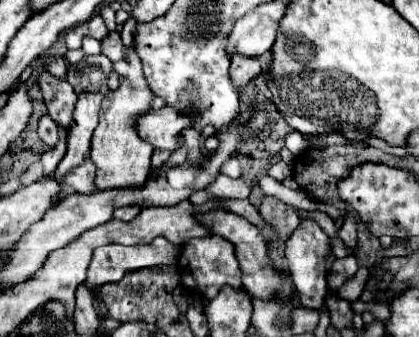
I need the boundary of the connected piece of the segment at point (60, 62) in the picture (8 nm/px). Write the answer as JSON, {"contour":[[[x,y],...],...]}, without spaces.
{"contour":[[[49,56],[47,60],[53,60],[53,62],[47,66],[47,70],[49,70],[55,78],[63,78],[63,76],[65,76],[65,60],[63,60],[61,56]]]}

